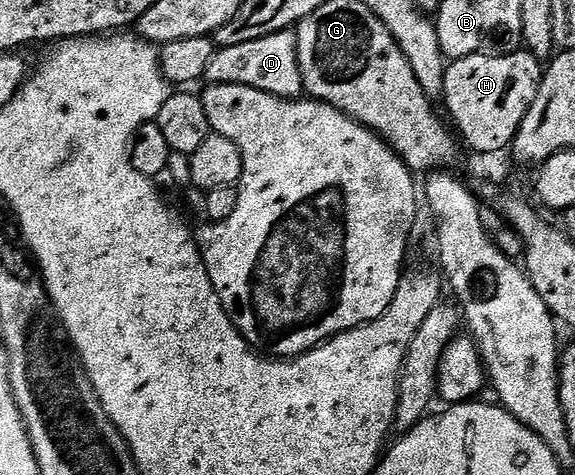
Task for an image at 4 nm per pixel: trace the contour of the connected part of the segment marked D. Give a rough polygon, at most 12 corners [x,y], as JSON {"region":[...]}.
{"region":[[288,30],[219,48],[211,82],[282,100],[304,95],[297,38]]}

